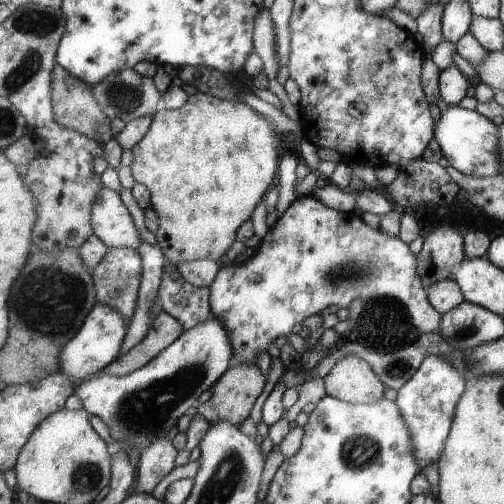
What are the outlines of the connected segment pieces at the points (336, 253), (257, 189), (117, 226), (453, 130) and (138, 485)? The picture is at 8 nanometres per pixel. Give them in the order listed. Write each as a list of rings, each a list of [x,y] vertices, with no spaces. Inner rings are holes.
[[[314,196],[296,197],[284,212],[284,216],[280,216],[280,220],[272,221],[270,225],[268,234],[256,247],[256,254],[248,262],[221,265],[211,285],[211,316],[220,318],[227,327],[234,347],[233,363],[256,365],[254,360],[258,358],[258,354],[266,352],[262,348],[268,348],[274,338],[288,334],[294,324],[302,323],[306,314],[318,314],[330,304],[349,308],[352,301],[360,298],[394,298],[406,306],[410,318],[421,333],[440,336],[443,316],[428,298],[423,278],[419,275],[418,259],[410,250],[410,245],[400,237],[388,236],[382,229],[371,228],[362,216],[354,212],[334,210]]]
[[[196,93],[190,95],[188,100],[180,106],[178,109],[170,110],[160,108],[158,112],[153,116],[152,124],[148,129],[148,132],[142,137],[142,140],[135,144],[132,149],[133,159],[131,171],[136,182],[144,184],[151,194],[151,208],[158,214],[158,230],[156,232],[156,242],[160,246],[163,255],[168,258],[169,261],[177,262],[192,262],[192,260],[218,260],[226,254],[226,250],[230,248],[230,244],[237,240],[236,230],[250,219],[253,210],[256,208],[256,204],[264,198],[264,194],[270,191],[270,186],[276,178],[276,172],[278,172],[278,164],[280,164],[280,152],[278,152],[278,140],[280,140],[280,134],[278,134],[278,128],[266,118],[266,116],[258,113],[250,105],[247,105],[240,100],[224,100],[217,96]]]
[[[104,187],[98,194],[98,202],[93,204],[93,226],[95,233],[108,244],[111,248],[133,248],[138,251],[138,246],[142,244],[138,229],[134,224],[134,220],[122,200],[120,191],[112,190],[109,187]]]
[[[458,103],[448,105],[436,122],[436,142],[438,142],[447,164],[466,176],[491,177],[503,173],[503,158],[500,147],[500,128],[494,126],[487,117],[460,108]]]
[[[160,438],[152,442],[139,458],[133,491],[152,495],[154,488],[174,470],[177,454],[171,438]]]

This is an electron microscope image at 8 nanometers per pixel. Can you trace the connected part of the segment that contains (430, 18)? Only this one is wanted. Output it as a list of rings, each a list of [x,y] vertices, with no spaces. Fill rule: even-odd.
[[[429,4],[427,9],[416,18],[417,31],[422,34],[421,46],[428,54],[428,60],[432,60],[432,52],[444,39],[442,30],[442,17],[444,12],[442,4]]]

